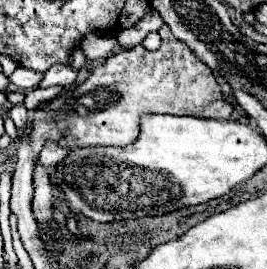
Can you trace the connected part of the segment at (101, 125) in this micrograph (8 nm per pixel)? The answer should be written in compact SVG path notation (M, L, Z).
M169 25L161 27L161 47L147 51L143 45L123 49L111 55L105 63L95 67L89 79L77 89L55 97L33 115L31 143L19 145L19 167L23 167L23 181L31 179L33 157L39 155L45 141L57 141L63 147L89 147L89 145L117 145L125 147L137 141L139 123L143 115L169 113L193 115L207 119L227 119L234 111L223 97L221 87L211 69L193 57L191 49L177 41Z

